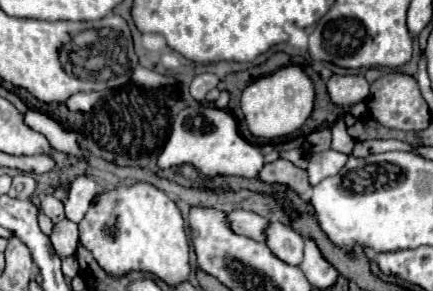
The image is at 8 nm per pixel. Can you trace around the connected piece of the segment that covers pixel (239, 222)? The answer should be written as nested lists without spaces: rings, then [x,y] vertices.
[[[234,210],[230,212],[230,224],[234,232],[248,236],[256,242],[266,242],[266,226],[268,220],[254,214],[254,212],[244,212],[244,210]]]

